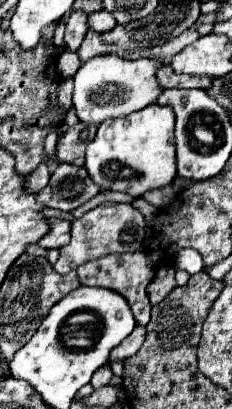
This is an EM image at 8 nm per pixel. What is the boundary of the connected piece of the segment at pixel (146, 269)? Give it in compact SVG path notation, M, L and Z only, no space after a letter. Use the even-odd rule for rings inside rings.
M137 250L133 253L121 254L121 256L111 254L111 256L103 256L99 260L91 260L91 262L77 268L77 278L85 286L103 286L103 288L119 292L129 302L137 324L145 326L149 322L149 316L151 316L151 303L147 294L147 286L155 277L156 272L156 266L151 265L151 254ZM123 258L125 258L125 264L123 264Z

